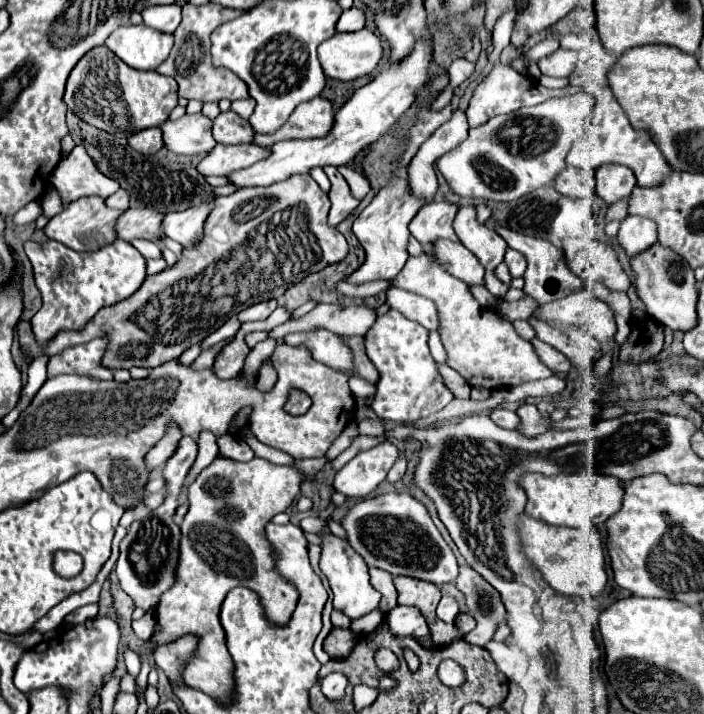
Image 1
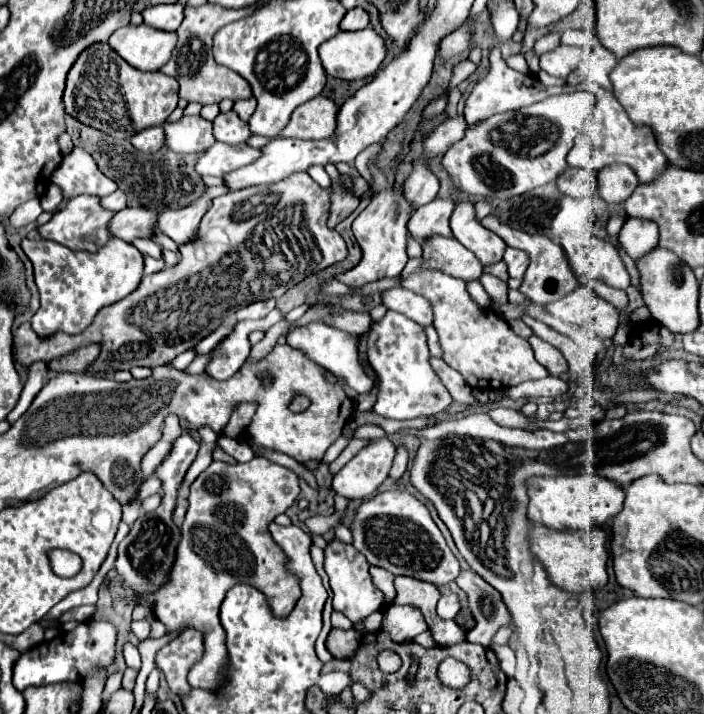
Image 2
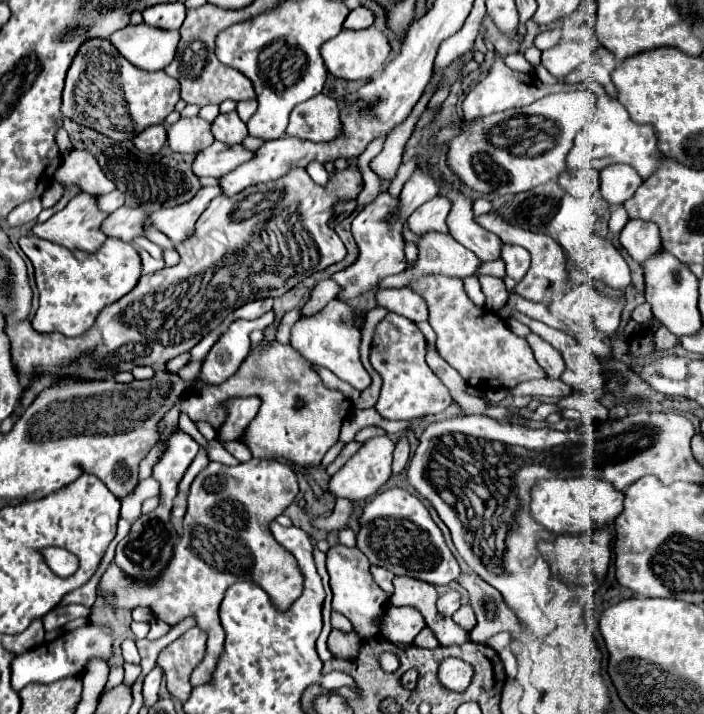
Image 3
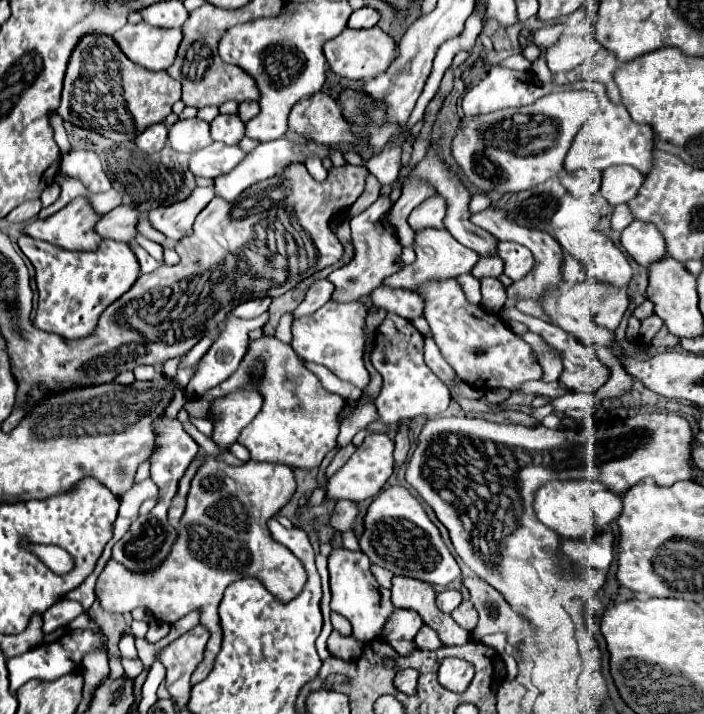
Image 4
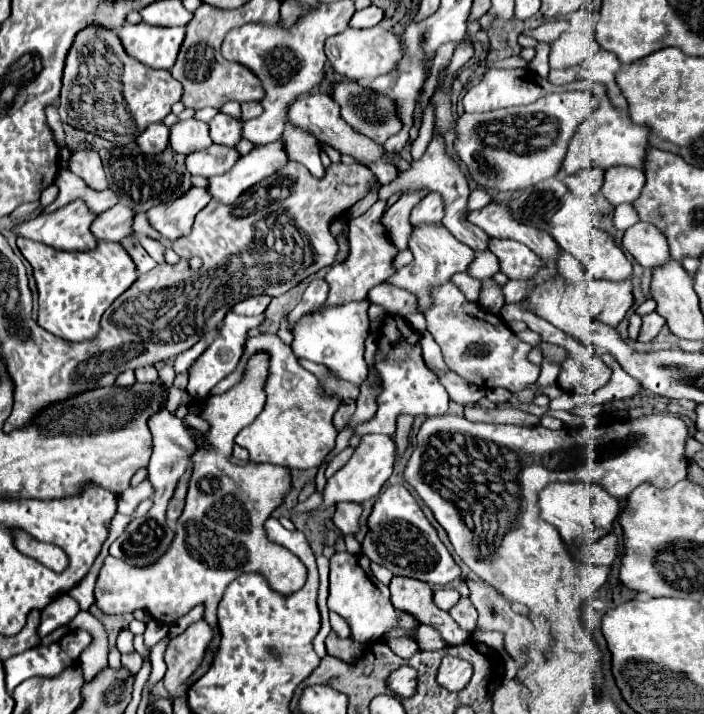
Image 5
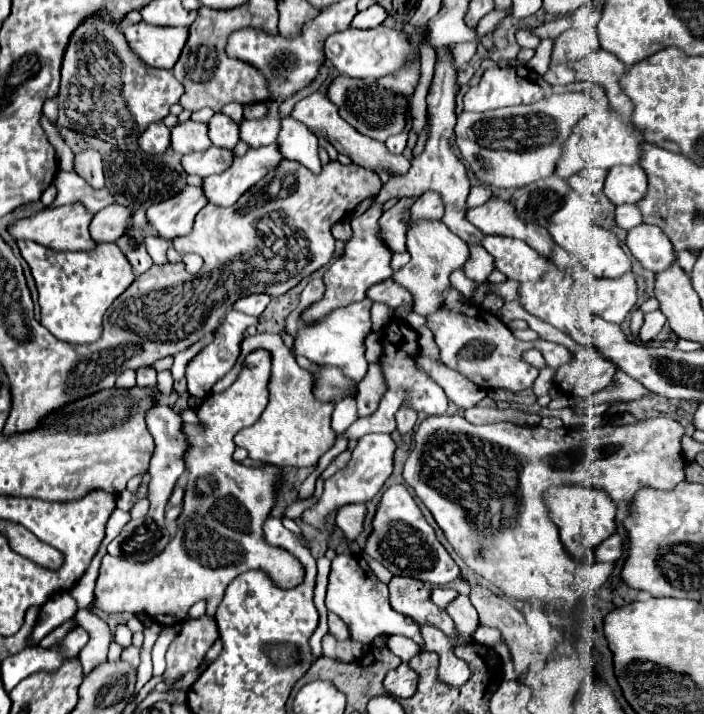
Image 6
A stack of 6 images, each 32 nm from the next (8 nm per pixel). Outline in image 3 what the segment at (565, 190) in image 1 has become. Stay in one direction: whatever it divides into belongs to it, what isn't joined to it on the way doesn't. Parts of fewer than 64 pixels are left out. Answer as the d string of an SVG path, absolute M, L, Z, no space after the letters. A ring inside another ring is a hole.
M566 170L560 178L558 184L572 196L582 198L582 196L592 196L600 188L600 174L598 170Z

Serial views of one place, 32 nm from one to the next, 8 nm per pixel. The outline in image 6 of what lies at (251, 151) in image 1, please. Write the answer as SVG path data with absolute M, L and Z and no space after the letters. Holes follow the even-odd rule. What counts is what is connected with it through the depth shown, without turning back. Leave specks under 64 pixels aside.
M208 148L204 152L194 152L186 154L180 160L182 168L186 174L196 174L196 176L212 176L216 172L224 172L228 164L232 164L232 152L226 148Z

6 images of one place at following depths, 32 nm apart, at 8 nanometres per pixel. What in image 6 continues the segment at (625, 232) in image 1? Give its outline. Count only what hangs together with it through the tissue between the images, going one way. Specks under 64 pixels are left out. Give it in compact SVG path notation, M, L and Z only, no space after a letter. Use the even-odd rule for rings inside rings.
M640 224L628 232L626 244L630 252L652 272L664 272L676 262L672 242L668 236L650 224Z

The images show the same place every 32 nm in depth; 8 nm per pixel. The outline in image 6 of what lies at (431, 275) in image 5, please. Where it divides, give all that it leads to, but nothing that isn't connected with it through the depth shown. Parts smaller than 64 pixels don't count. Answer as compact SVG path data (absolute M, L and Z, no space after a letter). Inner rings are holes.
M408 216L406 222L408 222L410 262L402 270L398 270L392 278L412 292L416 312L428 318L442 304L442 292L450 284L448 280L450 272L464 266L468 258L468 246L454 232L450 232L450 228L442 220L412 220L412 216Z

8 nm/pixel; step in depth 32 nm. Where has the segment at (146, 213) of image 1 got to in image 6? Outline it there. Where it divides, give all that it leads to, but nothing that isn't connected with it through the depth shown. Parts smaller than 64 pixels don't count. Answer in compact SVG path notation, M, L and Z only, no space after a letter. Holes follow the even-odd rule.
M112 204L112 208L102 208L96 212L90 222L92 240L96 244L118 240L120 234L124 234L124 228L128 228L130 214L132 212L120 204Z

